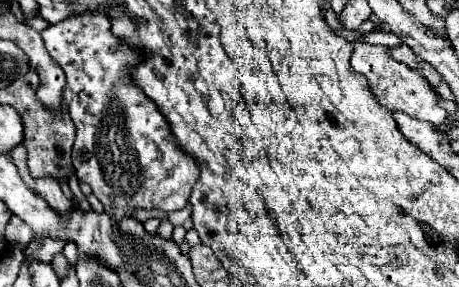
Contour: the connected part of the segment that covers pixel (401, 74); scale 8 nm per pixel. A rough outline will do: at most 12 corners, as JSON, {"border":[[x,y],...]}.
{"border":[[354,42],[350,62],[384,108],[442,124],[436,92],[386,46]]}

